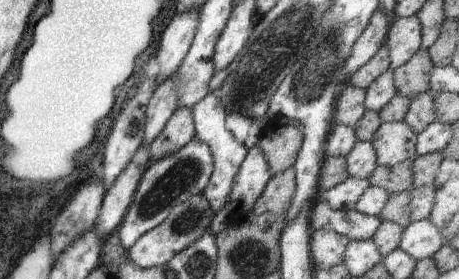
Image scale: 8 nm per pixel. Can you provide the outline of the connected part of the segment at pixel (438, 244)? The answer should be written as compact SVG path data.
M430 219L408 224L402 233L400 249L415 259L432 258L443 246L443 235Z

